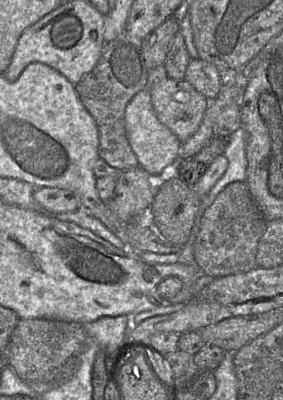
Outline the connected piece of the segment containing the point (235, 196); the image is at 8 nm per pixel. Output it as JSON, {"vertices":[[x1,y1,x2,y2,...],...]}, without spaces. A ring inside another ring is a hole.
{"vertices":[[245,181,225,186,205,210,194,244,194,258,202,273,210,278,244,273,258,268,257,247,267,221,253,200]]}

